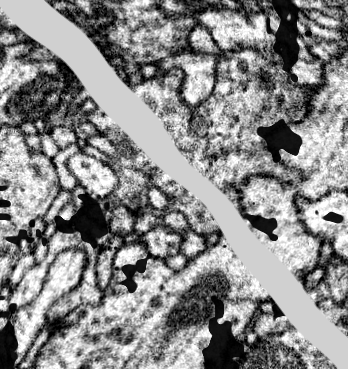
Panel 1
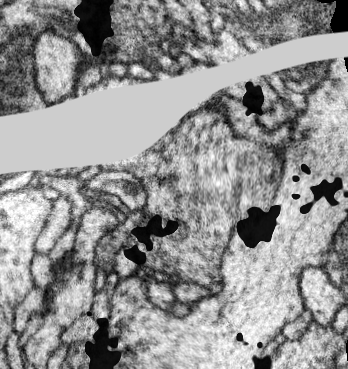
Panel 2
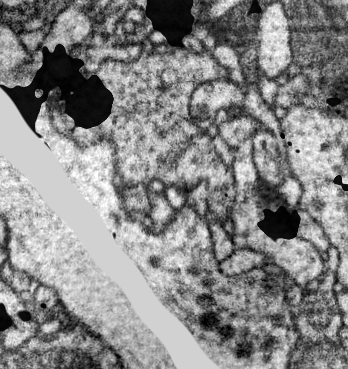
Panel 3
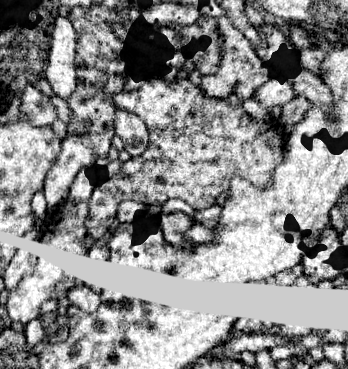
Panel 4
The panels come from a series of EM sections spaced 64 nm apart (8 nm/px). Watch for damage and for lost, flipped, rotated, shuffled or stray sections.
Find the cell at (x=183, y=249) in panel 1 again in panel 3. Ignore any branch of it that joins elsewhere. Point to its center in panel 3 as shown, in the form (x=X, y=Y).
(x=137, y=200)

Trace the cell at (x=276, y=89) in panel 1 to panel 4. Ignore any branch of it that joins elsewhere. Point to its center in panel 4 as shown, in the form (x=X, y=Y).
(x=197, y=145)

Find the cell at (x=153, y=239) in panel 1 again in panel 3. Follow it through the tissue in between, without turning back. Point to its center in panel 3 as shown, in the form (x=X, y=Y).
(x=160, y=212)

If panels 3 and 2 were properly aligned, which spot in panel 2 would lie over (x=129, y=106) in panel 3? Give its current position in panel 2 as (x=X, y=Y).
(x=204, y=203)

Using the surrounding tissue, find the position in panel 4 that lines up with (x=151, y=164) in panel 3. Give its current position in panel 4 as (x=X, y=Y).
(x=183, y=187)

